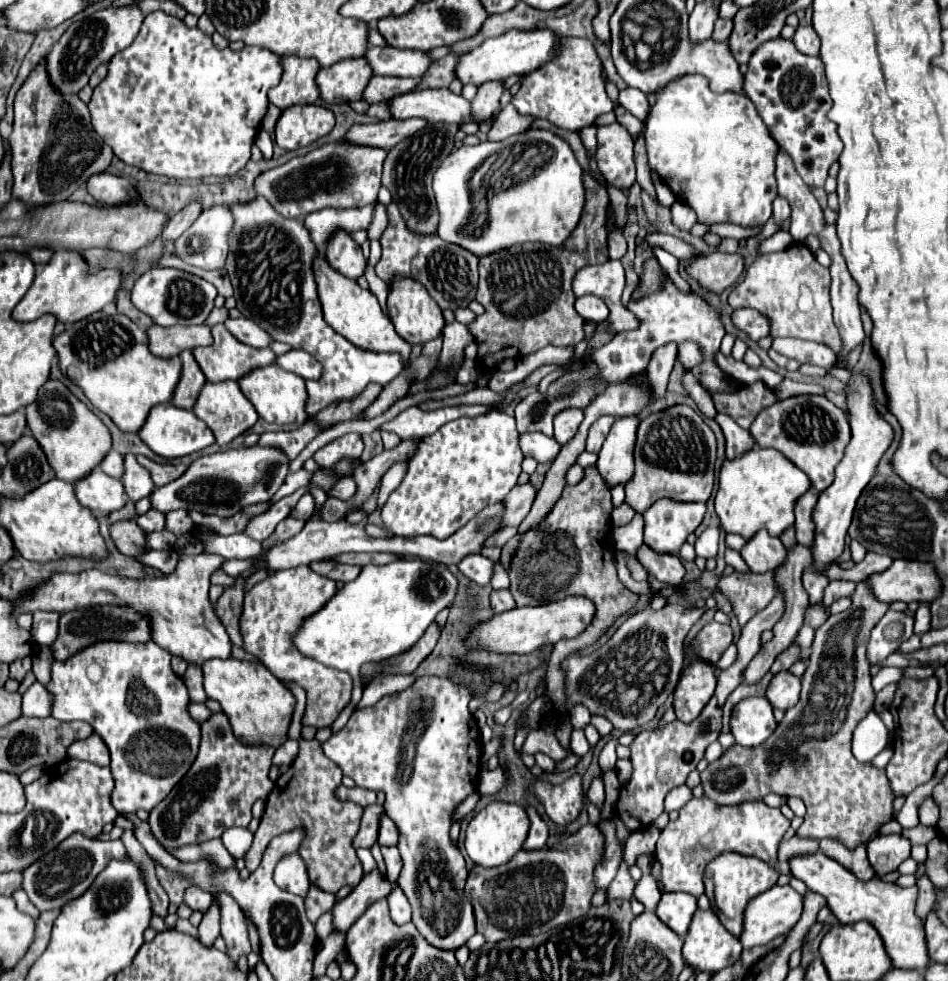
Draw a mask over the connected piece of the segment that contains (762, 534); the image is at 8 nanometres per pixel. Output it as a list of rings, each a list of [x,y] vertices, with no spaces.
[[[759,531],[747,545],[741,549],[741,557],[749,565],[753,573],[767,573],[781,567],[785,561],[787,547],[779,537],[767,535],[767,531]]]

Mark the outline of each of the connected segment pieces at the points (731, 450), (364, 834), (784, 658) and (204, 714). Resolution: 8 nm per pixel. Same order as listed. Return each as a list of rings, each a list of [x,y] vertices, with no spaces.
[[[717,415],[715,421],[721,425],[721,429],[725,433],[725,439],[727,439],[727,459],[741,457],[755,447],[755,439],[751,437],[751,433],[747,429],[739,427],[733,417]]]
[[[369,805],[363,813],[363,821],[361,827],[353,839],[353,847],[371,847],[377,841],[377,829],[379,829],[379,815],[381,815],[383,807],[377,805]]]
[[[791,645],[789,649],[785,649],[781,655],[777,655],[777,659],[773,661],[773,667],[771,667],[771,673],[779,673],[779,671],[785,671],[789,669],[797,659],[801,657],[801,651],[797,645]]]
[[[191,703],[191,705],[189,705],[189,715],[191,715],[197,723],[203,723],[203,721],[211,715],[211,711],[209,711],[203,703]]]

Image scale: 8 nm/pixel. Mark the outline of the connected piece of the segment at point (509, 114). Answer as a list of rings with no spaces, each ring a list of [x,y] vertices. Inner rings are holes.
[[[511,103],[501,109],[501,113],[499,113],[497,119],[499,119],[497,125],[487,135],[489,141],[503,141],[503,139],[507,139],[511,135],[517,135],[517,133],[525,131],[533,123],[533,117],[527,119],[527,117],[519,115],[517,109]]]

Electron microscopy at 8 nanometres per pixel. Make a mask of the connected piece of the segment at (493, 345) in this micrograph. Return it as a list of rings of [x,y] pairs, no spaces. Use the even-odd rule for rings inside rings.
[[[585,171],[585,211],[581,213],[581,223],[573,229],[573,235],[567,239],[567,245],[561,247],[545,247],[545,243],[523,243],[521,247],[511,247],[511,251],[497,251],[497,255],[485,255],[479,261],[479,289],[477,301],[485,307],[485,313],[479,315],[469,331],[473,333],[479,345],[479,363],[483,367],[495,367],[505,357],[523,357],[543,349],[545,345],[555,347],[575,347],[583,341],[583,317],[575,311],[575,295],[571,291],[573,275],[585,267],[587,263],[599,265],[609,259],[607,255],[607,205],[609,195],[603,187],[591,185],[591,175]],[[591,249],[591,257],[583,257],[583,253]]]

